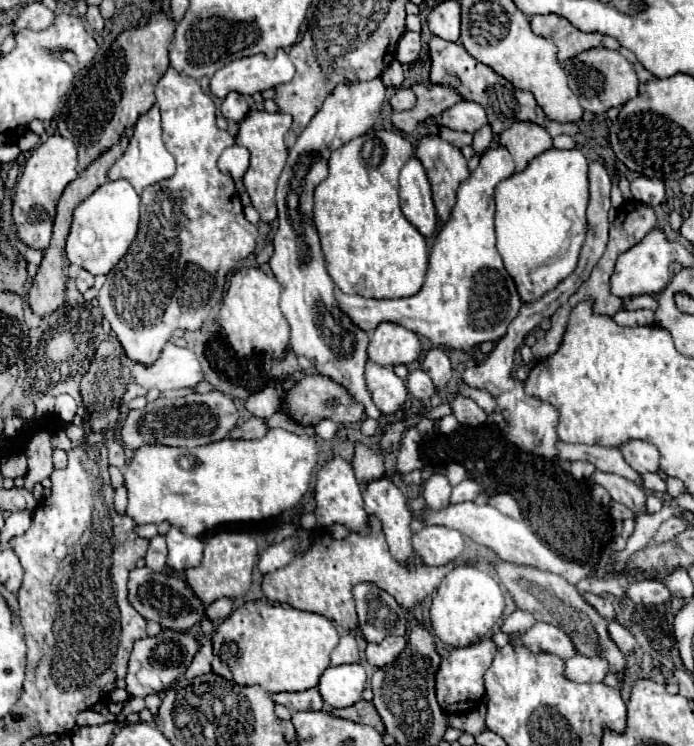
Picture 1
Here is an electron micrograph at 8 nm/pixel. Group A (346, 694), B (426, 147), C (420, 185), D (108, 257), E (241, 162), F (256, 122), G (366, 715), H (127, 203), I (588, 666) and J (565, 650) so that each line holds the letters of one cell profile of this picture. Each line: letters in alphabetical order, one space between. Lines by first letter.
A
B
C
D H
E
F
G
I
J

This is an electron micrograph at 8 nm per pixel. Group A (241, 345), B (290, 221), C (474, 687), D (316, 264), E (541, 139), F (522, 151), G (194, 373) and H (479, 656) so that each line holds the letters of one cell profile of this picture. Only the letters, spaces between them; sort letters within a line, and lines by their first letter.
A
B D
C H
E F
G

